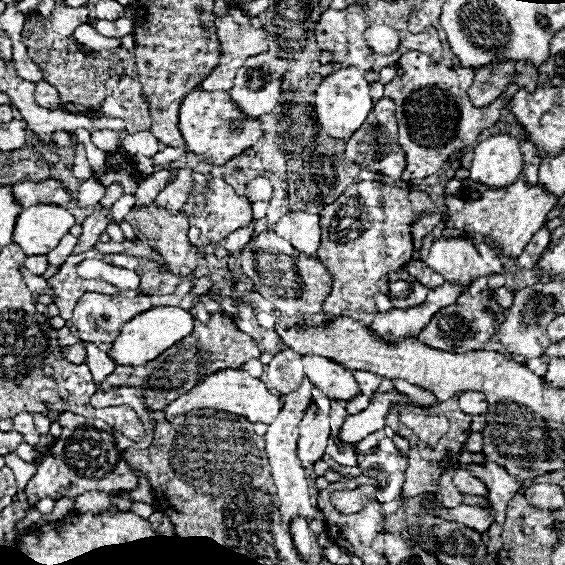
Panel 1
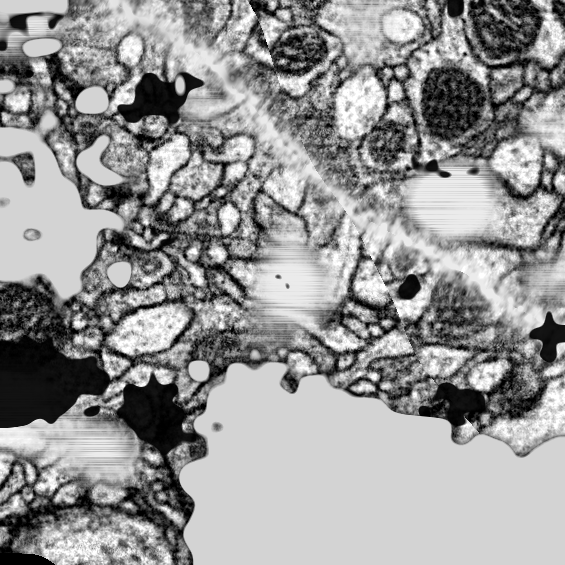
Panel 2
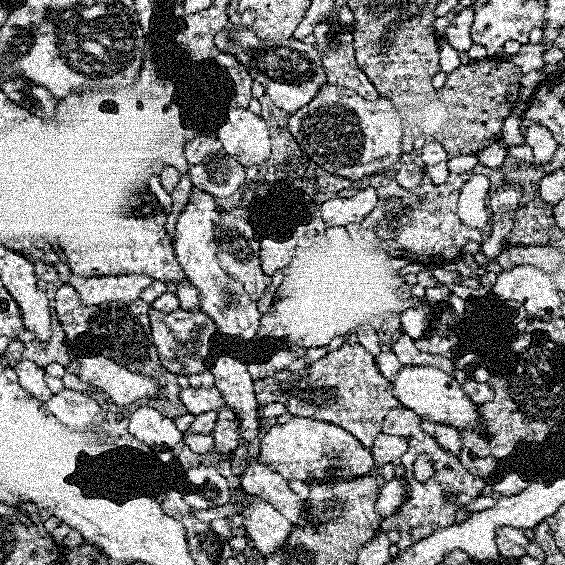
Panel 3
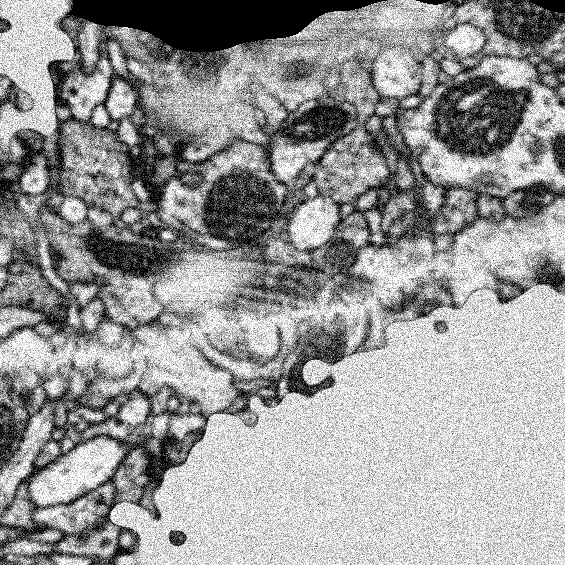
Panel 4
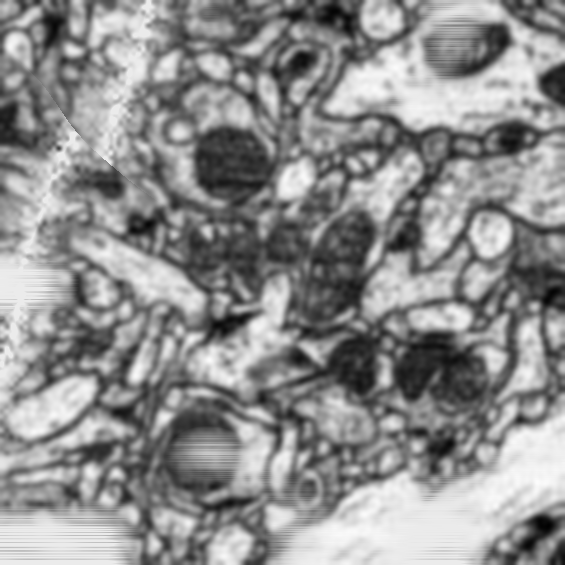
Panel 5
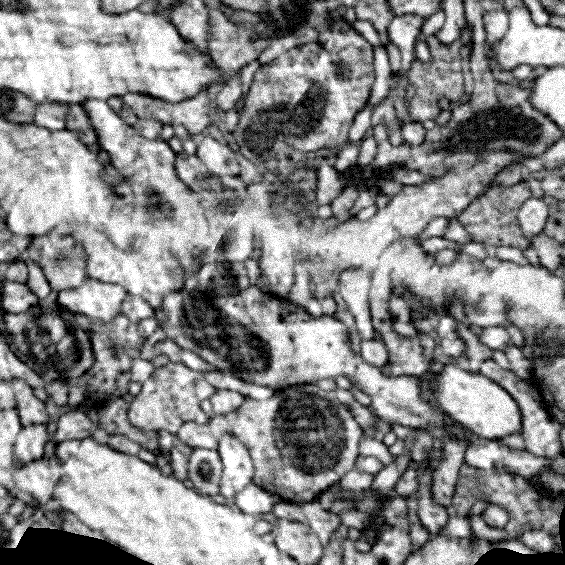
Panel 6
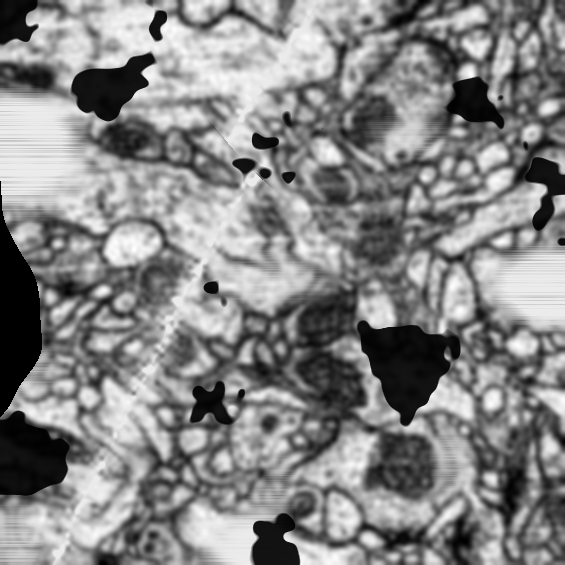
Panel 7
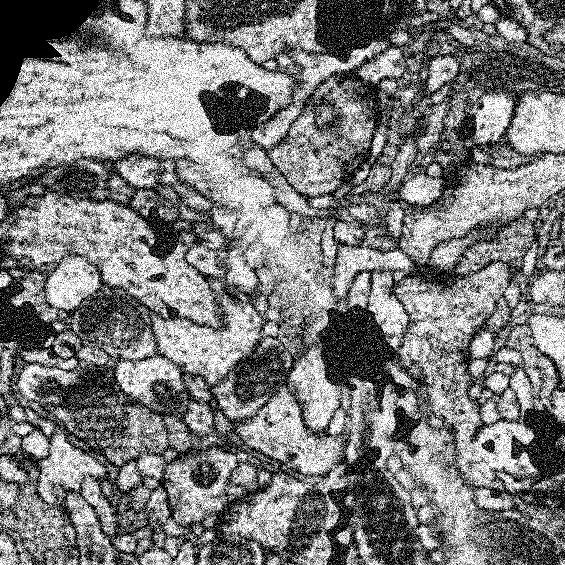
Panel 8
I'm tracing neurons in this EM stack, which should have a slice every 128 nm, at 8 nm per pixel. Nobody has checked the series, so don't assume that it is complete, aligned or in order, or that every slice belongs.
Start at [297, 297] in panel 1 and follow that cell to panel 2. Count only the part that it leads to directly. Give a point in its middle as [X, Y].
[277, 225]

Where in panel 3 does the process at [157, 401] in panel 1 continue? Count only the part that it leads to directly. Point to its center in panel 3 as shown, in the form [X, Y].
[344, 387]

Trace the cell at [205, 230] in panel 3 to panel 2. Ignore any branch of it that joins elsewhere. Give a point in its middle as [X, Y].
[338, 260]

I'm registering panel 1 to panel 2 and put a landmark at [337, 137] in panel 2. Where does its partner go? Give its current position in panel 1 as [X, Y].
[317, 152]

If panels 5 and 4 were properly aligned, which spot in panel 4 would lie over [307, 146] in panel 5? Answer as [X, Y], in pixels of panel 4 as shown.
[320, 203]

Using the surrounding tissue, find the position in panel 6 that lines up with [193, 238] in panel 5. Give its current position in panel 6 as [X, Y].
[302, 209]

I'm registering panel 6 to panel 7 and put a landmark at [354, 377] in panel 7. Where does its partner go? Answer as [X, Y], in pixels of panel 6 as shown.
[256, 345]

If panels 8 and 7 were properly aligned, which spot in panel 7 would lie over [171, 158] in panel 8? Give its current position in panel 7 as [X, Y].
[202, 97]

